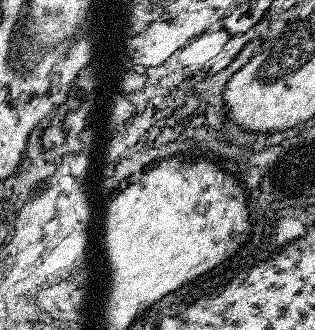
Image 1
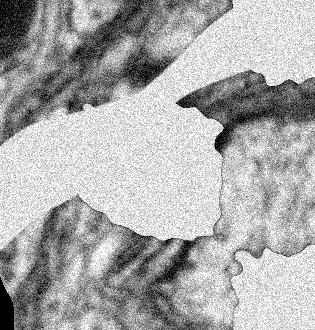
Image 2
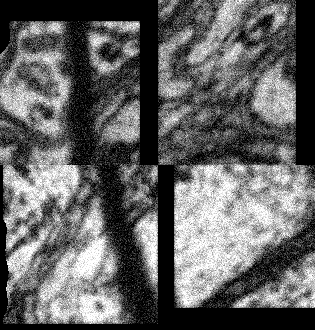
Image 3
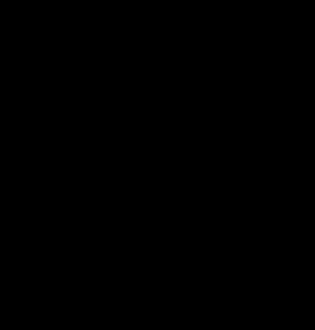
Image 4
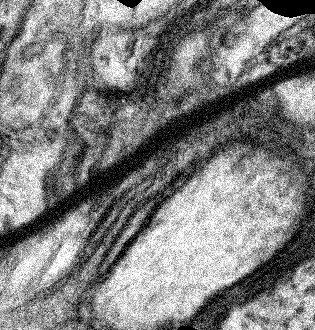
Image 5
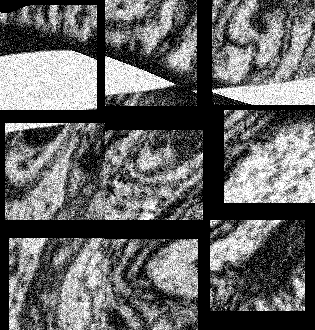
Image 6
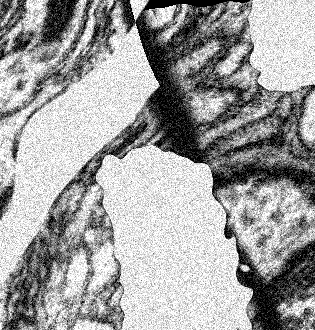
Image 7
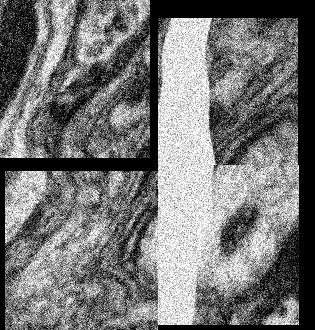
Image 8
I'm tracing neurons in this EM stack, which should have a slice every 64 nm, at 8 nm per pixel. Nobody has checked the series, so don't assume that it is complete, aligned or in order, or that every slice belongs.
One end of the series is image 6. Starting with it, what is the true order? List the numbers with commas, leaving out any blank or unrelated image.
6, 8, 2, 7, 3, 5, 1

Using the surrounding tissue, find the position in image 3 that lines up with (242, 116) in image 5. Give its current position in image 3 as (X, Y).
(195, 143)

